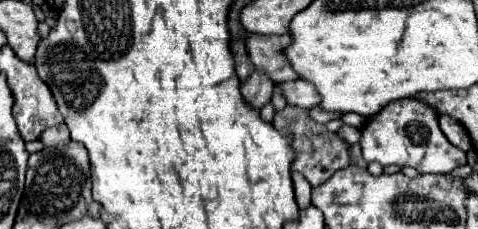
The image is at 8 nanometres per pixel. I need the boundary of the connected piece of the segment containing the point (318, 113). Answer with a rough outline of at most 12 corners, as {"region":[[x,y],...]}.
{"region":[[316,106],[310,110],[310,116],[326,124],[340,118],[342,112],[328,112]]}

